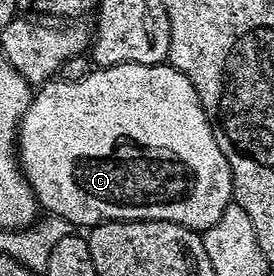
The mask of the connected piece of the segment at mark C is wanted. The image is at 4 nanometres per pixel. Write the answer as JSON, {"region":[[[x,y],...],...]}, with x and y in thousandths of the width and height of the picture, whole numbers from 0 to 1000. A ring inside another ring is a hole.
{"region":[[[606,225],[599,232],[438,232],[434,239],[405,239],[401,246],[354,246],[328,257],[318,283],[299,290],[226,290],[197,283],[131,322],[120,366],[106,373],[106,395],[91,402],[91,424],[77,431],[69,467],[69,591],[88,620],[91,652],[120,681],[124,703],[135,707],[139,743],[168,772],[223,783],[248,812],[270,819],[350,819],[380,812],[391,797],[606,797],[609,804],[639,804],[672,826],[701,826],[708,833],[752,833],[777,812],[799,804],[810,775],[843,743],[850,725],[850,649],[843,645],[843,609],[828,601],[828,572],[814,572],[814,543],[799,543],[799,514],[785,514],[785,486],[777,464],[763,453],[755,413],[741,399],[741,384],[726,370],[726,341],[712,341],[712,312],[675,279],[650,246],[635,246],[628,232]]]}

